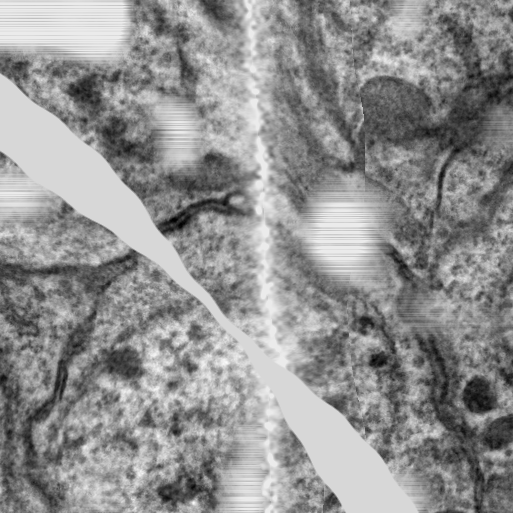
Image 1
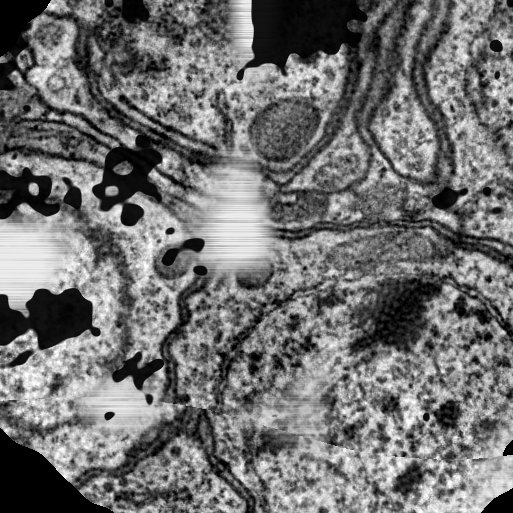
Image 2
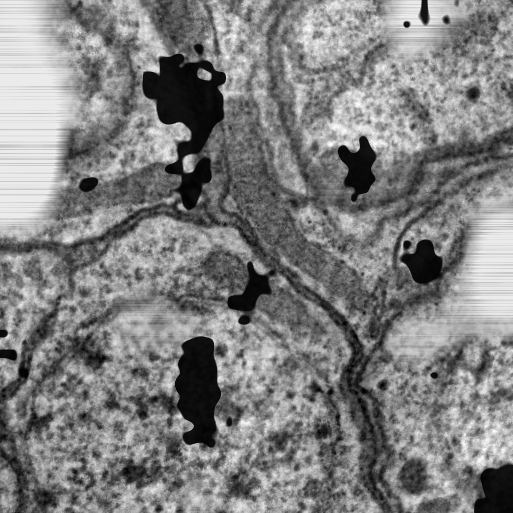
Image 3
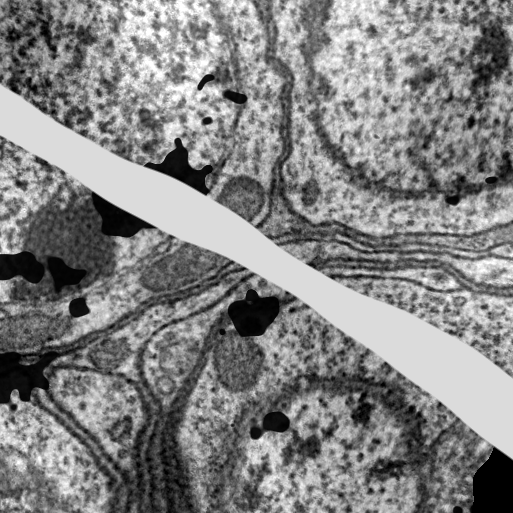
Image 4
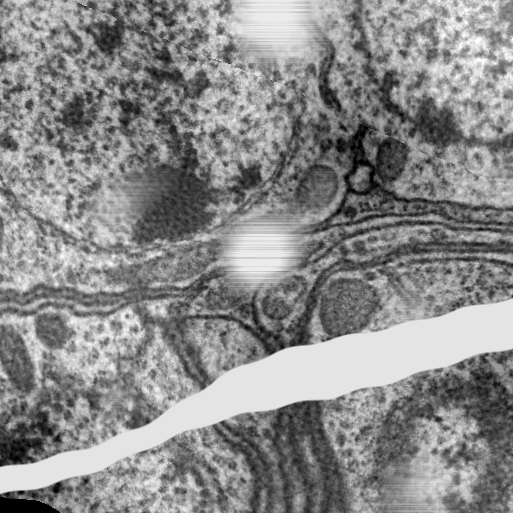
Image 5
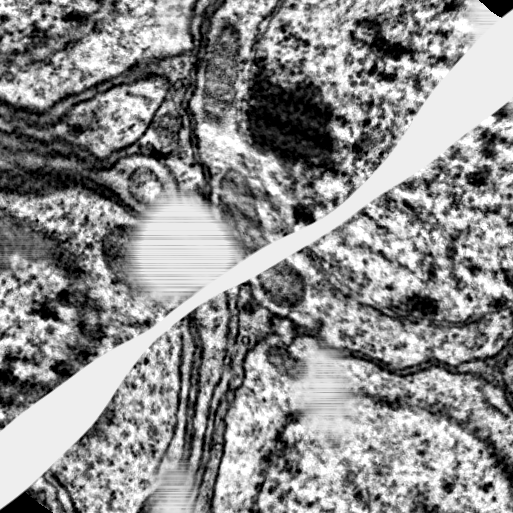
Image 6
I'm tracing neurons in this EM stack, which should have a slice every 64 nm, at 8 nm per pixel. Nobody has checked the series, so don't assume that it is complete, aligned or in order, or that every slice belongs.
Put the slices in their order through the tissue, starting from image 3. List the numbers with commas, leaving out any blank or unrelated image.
3, 1, 2, 5, 6, 4

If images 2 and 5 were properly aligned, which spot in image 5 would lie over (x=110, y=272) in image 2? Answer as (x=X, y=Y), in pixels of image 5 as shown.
(x=412, y=94)

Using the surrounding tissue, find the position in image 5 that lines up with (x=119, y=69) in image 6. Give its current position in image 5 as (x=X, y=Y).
(x=173, y=369)

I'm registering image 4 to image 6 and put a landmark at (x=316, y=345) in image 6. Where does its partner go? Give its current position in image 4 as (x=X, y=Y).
(x=287, y=159)

